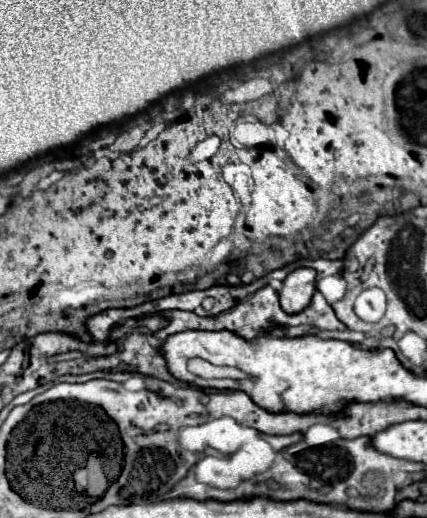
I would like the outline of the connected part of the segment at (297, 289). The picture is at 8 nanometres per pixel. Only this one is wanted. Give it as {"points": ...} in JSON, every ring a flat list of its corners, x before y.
{"points":[[297,268,295,272,291,272,285,278,283,288,279,292,281,308,287,314,303,312,311,304,311,298,315,294,315,284,317,284,317,278,313,268]]}

